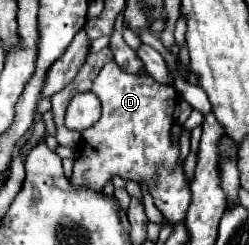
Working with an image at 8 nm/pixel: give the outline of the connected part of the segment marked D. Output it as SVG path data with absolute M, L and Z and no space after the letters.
M107 62L93 80L91 92L101 100L101 118L81 132L81 158L73 162L73 176L69 182L73 186L91 186L99 192L103 192L113 176L135 180L137 184L143 182L159 212L171 224L181 222L191 204L191 190L181 166L179 142L171 138L171 128L175 124L173 112L179 100L177 90L151 80L149 74L127 74L115 62Z

